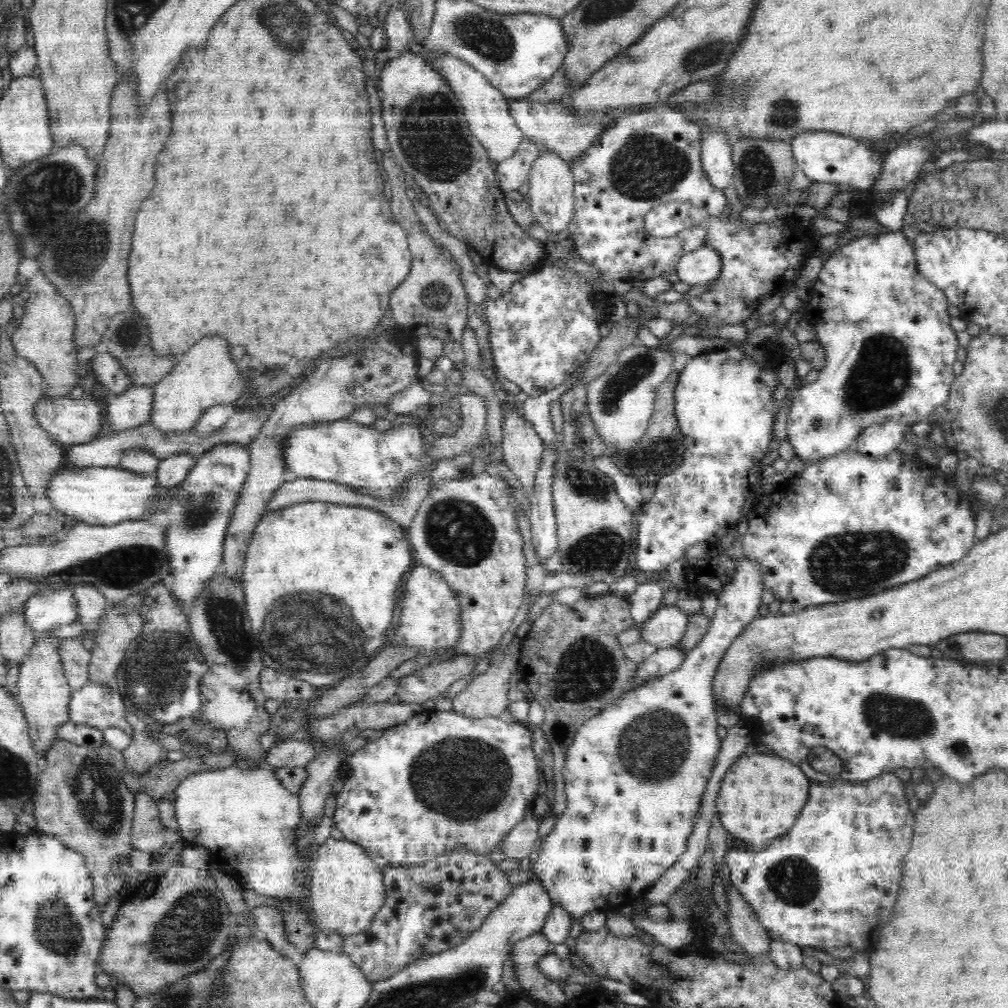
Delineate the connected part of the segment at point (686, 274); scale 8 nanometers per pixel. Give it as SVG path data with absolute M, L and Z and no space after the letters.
M700 246L694 252L682 256L675 266L680 282L688 286L702 286L720 276L722 261L719 254L709 246Z

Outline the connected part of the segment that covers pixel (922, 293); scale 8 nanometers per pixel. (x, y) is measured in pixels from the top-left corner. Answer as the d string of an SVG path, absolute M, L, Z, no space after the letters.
M903 230L888 232L876 232L870 234L859 234L848 244L840 247L823 264L820 274L813 282L810 290L810 298L806 304L806 318L816 330L817 341L825 350L825 365L821 368L818 379L812 383L804 384L793 396L791 407L787 418L787 440L795 450L795 456L803 460L807 466L816 464L836 456L840 452L846 452L851 448L854 439L864 432L872 424L878 424L893 420L900 424L914 425L920 421L930 421L936 407L940 406L948 398L951 384L956 380L952 365L956 362L956 350L958 350L958 339L956 332L950 328L950 315L948 315L948 301L946 295L936 288L918 270L915 261L914 245L910 244Z

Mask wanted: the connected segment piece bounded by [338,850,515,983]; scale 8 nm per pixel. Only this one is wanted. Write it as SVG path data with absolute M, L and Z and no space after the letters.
M465 850L446 851L443 856L418 865L389 864L382 871L385 888L382 908L366 930L345 937L338 948L338 952L349 956L371 983L388 980L396 972L410 966L414 960L424 960L462 944L484 924L487 916L502 904L515 887L508 881L509 867L504 863L494 864L489 856Z

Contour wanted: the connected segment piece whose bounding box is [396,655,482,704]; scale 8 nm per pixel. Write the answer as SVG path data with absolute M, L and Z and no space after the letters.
M455 655L400 678L398 695L401 702L421 704L443 694L456 680L472 672L482 658L478 655Z

